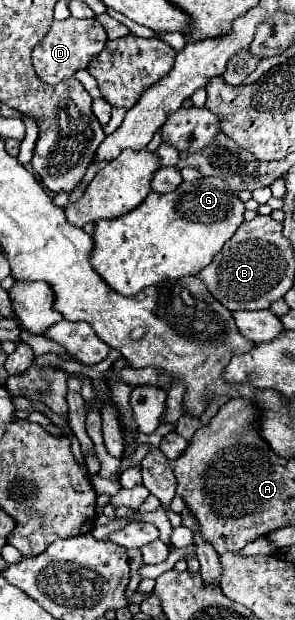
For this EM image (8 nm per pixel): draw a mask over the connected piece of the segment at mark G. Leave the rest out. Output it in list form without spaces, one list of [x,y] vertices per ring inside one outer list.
[[[201,177],[195,181],[183,181],[175,191],[159,195],[149,193],[147,199],[123,219],[111,219],[111,221],[97,221],[95,223],[95,247],[91,255],[91,263],[95,271],[105,279],[105,283],[115,289],[121,295],[135,295],[143,291],[145,287],[151,287],[161,281],[181,279],[189,275],[197,275],[203,267],[207,267],[213,257],[221,251],[227,239],[233,237],[237,227],[243,223],[245,205],[233,193],[223,179],[217,177]]]

